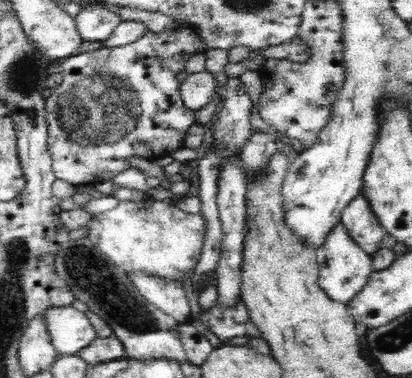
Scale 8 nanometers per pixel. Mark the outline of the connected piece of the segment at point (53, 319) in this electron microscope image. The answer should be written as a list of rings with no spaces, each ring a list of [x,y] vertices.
[[[73,304],[46,309],[42,319],[46,321],[48,335],[59,356],[79,355],[97,338],[96,329],[86,313],[74,308]]]

